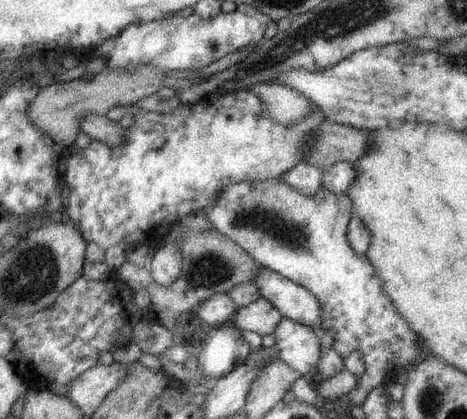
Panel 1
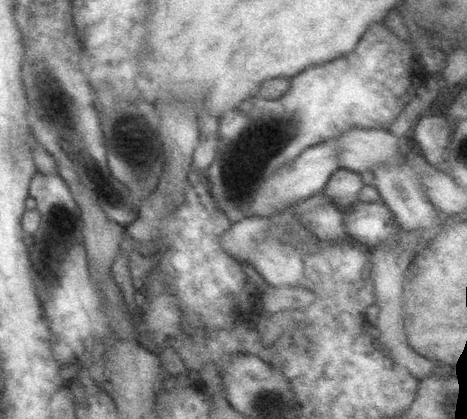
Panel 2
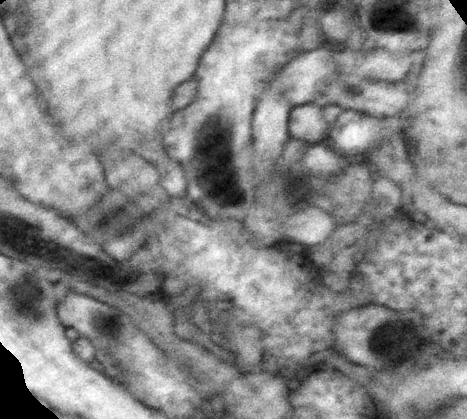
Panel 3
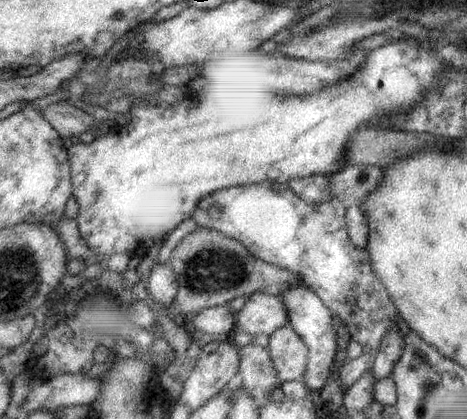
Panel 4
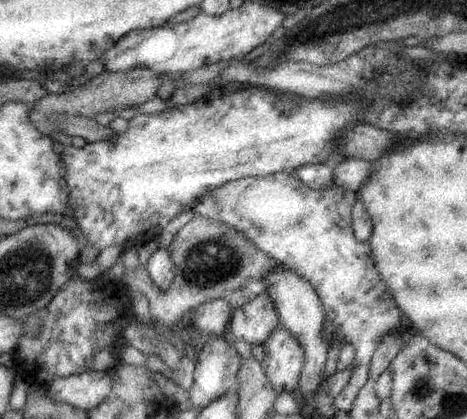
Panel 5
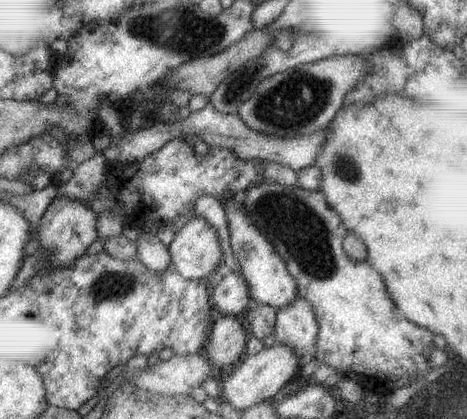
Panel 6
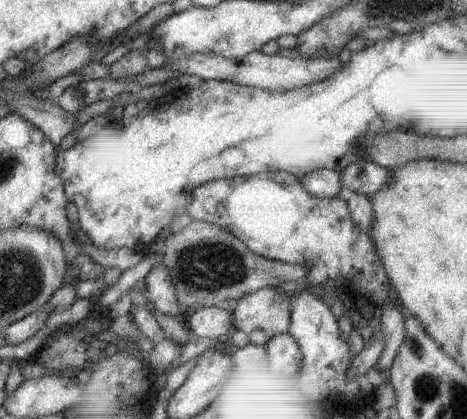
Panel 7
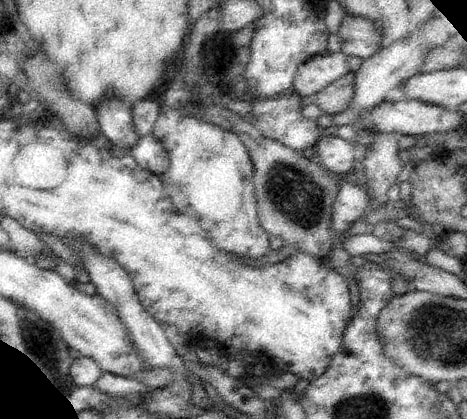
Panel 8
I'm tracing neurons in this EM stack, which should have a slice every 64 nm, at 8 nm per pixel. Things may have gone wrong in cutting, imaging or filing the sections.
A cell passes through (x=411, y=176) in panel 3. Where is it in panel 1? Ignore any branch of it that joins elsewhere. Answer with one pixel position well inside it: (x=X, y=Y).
(x=87, y=391)

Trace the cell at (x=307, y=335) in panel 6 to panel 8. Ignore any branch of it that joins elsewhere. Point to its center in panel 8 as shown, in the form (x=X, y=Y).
(x=323, y=68)

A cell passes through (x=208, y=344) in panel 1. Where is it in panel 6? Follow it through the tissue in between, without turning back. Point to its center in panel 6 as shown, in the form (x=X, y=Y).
(x=228, y=343)

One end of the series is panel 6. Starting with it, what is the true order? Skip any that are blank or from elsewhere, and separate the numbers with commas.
6, 2, 3, 1, 5, 4, 7, 8

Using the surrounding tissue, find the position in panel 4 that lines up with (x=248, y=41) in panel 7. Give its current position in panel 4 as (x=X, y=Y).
(x=250, y=40)

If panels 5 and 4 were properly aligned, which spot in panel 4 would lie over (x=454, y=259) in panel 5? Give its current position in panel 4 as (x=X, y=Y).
(x=451, y=271)

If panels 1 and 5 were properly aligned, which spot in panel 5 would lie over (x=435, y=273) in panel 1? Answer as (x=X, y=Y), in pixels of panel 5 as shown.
(x=430, y=268)

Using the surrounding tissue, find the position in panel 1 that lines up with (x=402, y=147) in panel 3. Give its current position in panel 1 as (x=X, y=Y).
(x=185, y=377)

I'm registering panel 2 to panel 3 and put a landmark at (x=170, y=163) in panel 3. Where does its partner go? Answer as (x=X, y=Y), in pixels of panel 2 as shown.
(x=214, y=134)

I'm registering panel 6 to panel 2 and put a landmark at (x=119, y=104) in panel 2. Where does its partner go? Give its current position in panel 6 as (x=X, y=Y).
(x=328, y=85)

